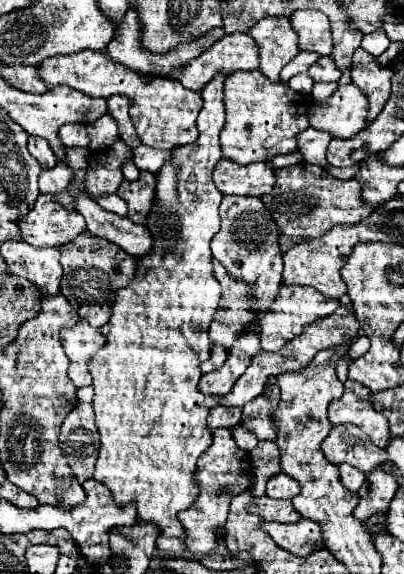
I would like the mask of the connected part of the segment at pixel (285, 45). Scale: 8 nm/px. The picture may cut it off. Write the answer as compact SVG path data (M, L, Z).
M266 17L248 33L260 47L260 71L268 79L278 81L282 67L300 53L296 45L296 31L290 27L290 21L284 17Z

